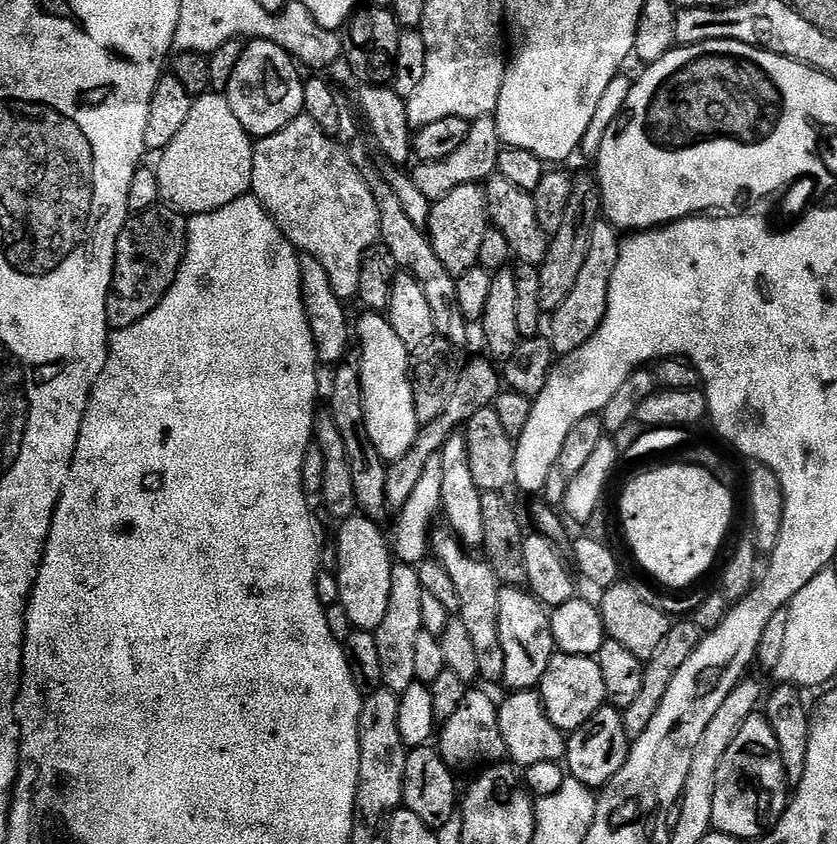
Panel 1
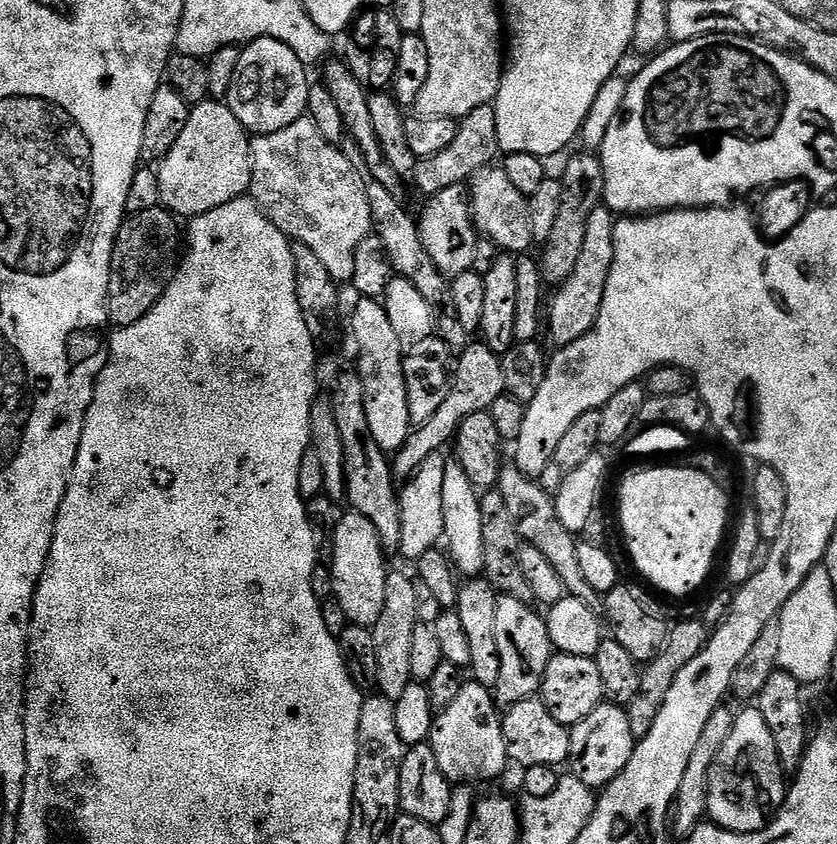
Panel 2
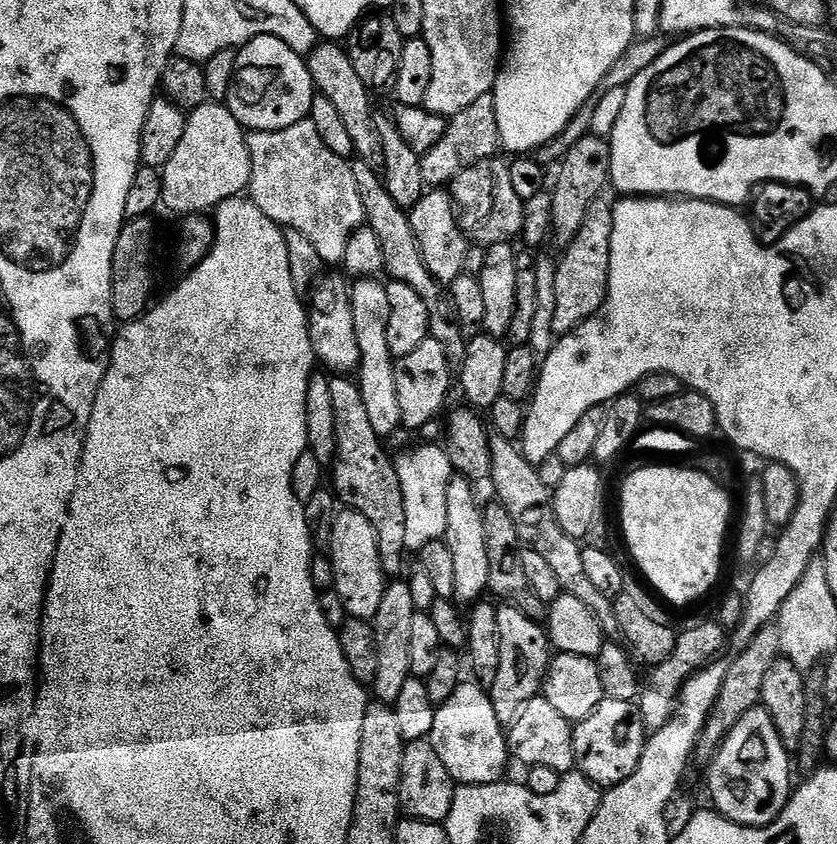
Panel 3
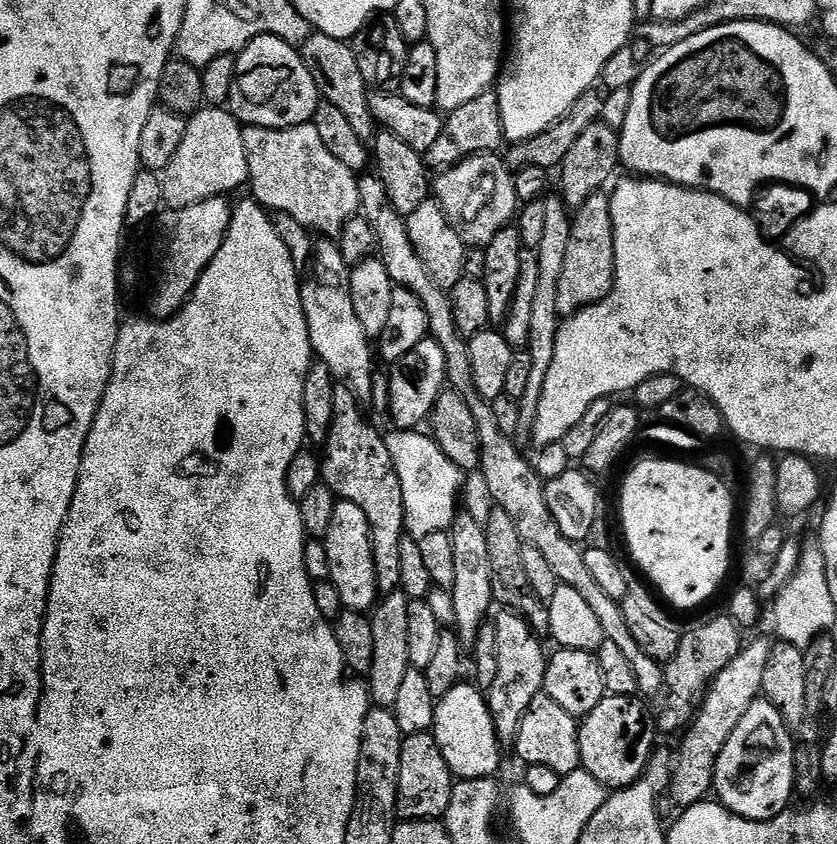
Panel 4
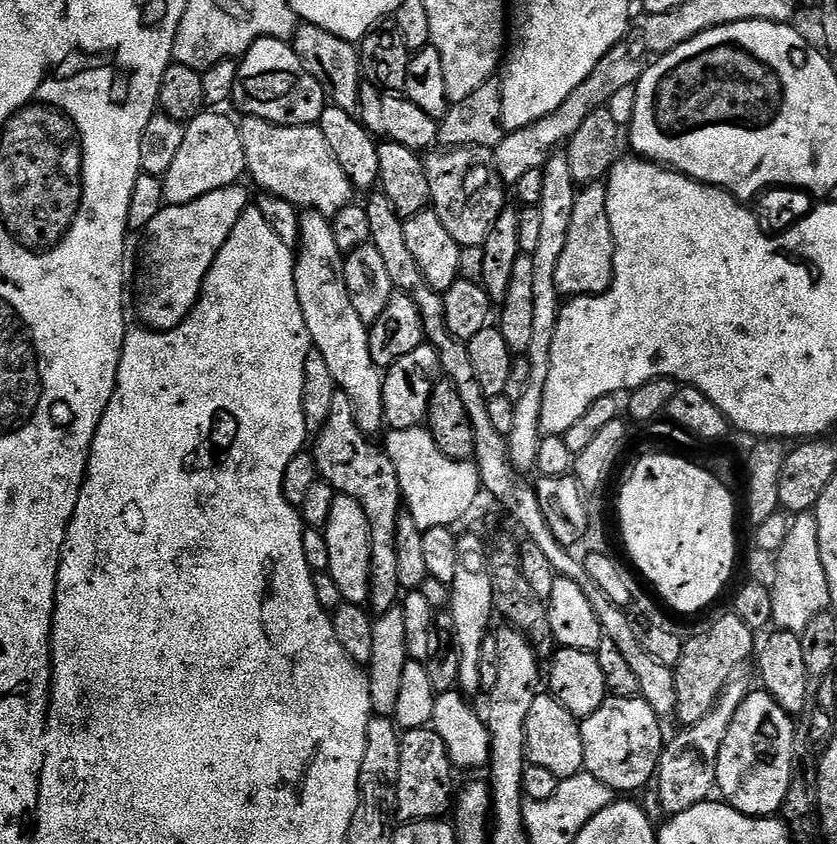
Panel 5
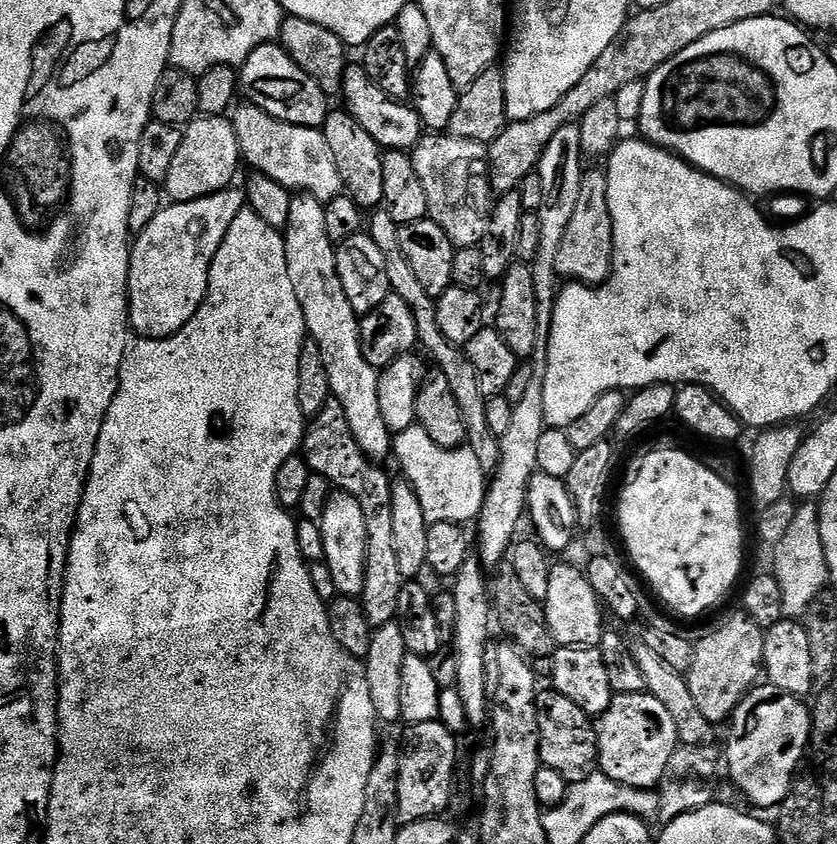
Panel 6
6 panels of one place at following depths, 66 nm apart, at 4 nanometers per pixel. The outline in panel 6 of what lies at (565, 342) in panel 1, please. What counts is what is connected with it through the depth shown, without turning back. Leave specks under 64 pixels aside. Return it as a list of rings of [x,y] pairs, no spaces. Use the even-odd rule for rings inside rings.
[[[589,167],[582,178],[582,190],[578,193],[578,203],[570,218],[570,226],[566,226],[566,234],[558,250],[557,277],[568,282],[599,286],[612,275],[613,254],[614,226],[608,201],[608,174],[603,167]]]

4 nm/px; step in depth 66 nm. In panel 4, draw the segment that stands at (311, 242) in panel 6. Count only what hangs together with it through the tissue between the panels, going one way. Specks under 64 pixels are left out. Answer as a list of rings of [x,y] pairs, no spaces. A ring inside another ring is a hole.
[[[324,238],[315,245],[311,272],[312,277],[309,280],[305,279],[300,285],[300,297],[315,359],[325,364],[332,371],[333,377],[346,385],[361,402],[371,401],[374,344],[366,330],[362,330],[358,314],[354,314],[354,302],[350,302],[352,268],[346,262],[346,258],[342,258],[339,243]]]

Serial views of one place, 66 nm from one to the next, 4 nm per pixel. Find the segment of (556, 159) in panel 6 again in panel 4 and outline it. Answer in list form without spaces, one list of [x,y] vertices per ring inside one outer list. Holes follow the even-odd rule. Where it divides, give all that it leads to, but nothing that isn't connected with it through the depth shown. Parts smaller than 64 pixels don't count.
[[[552,194],[544,200],[546,223],[542,246],[535,249],[538,258],[538,294],[534,294],[534,306],[530,317],[530,338],[526,351],[530,354],[530,378],[526,382],[526,394],[519,400],[521,429],[531,429],[538,414],[538,402],[542,398],[542,386],[546,382],[546,370],[554,362],[554,346],[558,342],[558,330],[562,317],[558,310],[558,278],[562,278],[562,265],[566,263],[566,249],[570,242],[572,216],[559,195]]]

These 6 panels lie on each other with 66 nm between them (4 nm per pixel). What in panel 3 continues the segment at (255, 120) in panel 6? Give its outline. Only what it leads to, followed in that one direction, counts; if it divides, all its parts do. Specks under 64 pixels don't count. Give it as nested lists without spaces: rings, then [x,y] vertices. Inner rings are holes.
[[[311,119],[298,122],[286,130],[249,131],[247,137],[252,167],[247,195],[254,202],[254,206],[258,206],[258,210],[262,210],[262,214],[266,214],[266,218],[280,225],[281,229],[289,228],[306,234],[306,238],[310,238],[310,243],[318,249],[318,254],[322,254],[325,265],[343,265],[350,238],[366,224],[360,180],[355,170],[348,165],[349,161],[334,154],[334,150],[330,150],[330,146],[322,142],[322,137],[318,135],[318,130],[314,130]]]

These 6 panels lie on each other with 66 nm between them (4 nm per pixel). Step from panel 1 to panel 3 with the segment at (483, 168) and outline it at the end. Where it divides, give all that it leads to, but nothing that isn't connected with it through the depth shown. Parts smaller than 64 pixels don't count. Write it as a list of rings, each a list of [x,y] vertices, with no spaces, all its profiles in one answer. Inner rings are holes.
[[[491,94],[470,102],[466,110],[458,110],[448,120],[446,134],[442,134],[438,146],[420,158],[422,178],[429,189],[444,188],[451,185],[462,170],[474,166],[483,160],[491,160],[501,151],[500,135],[498,134],[498,114]]]

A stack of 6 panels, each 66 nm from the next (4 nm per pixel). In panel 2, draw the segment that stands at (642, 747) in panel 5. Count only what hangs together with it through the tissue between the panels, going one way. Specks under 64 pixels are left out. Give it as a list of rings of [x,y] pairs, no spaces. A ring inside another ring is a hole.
[[[602,702],[582,722],[578,722],[571,729],[570,761],[571,771],[586,786],[593,790],[603,790],[622,770],[626,770],[626,762],[634,754],[638,738],[630,726],[630,718],[627,711],[621,705]]]

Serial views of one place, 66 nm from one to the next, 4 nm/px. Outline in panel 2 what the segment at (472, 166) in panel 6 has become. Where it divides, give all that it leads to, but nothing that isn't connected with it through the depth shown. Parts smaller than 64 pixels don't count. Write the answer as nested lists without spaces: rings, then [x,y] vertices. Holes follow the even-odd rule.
[[[489,166],[478,170],[478,174],[470,181],[470,199],[472,202],[472,215],[476,219],[476,230],[481,237],[487,238],[495,244],[497,249],[508,254],[524,254],[528,247],[534,244],[536,235],[530,224],[529,197],[518,194],[518,189],[506,178],[506,170],[502,166]]]

